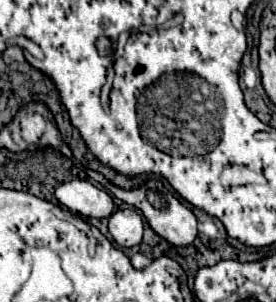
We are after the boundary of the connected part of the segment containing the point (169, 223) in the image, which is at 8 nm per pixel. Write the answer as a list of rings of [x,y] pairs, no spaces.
[[[90,170],[90,173],[87,171],[87,174],[103,186],[103,189],[109,190],[108,192],[116,198],[137,207],[145,215],[151,229],[159,237],[167,239],[169,243],[173,243],[177,247],[185,247],[185,245],[193,243],[193,239],[197,237],[197,219],[195,219],[193,211],[187,205],[183,205],[173,193],[167,193],[165,195],[165,207],[157,209],[147,201],[147,188],[127,191],[111,185],[99,172]]]

